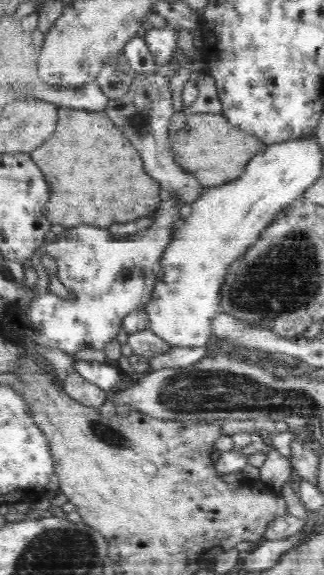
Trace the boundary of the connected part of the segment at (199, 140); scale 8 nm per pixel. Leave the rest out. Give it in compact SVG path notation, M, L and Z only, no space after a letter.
M190 113L185 126L178 130L171 142L176 163L192 174L204 188L225 184L242 175L247 163L267 145L258 136L245 132L218 113Z

